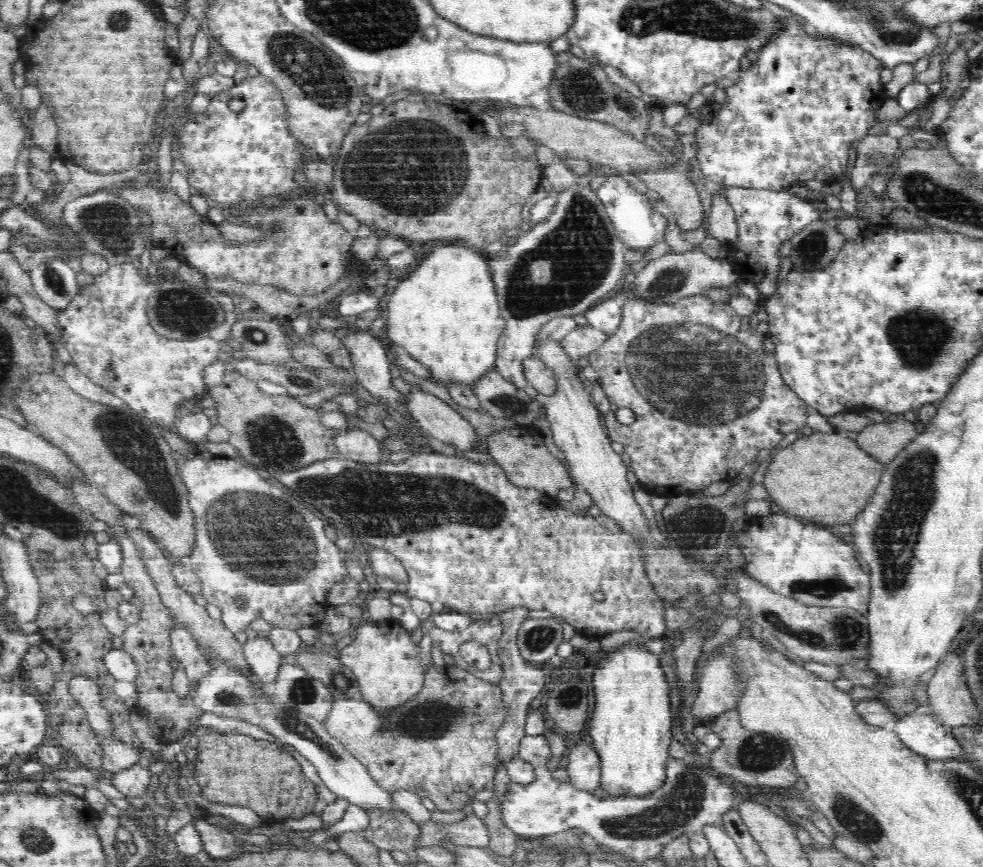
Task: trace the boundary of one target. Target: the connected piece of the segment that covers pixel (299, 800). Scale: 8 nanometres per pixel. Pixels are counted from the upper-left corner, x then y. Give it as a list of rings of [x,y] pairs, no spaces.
[[[199,727],[194,735],[198,738],[199,750],[194,762],[194,774],[202,791],[201,796],[207,801],[217,802],[222,806],[249,808],[258,814],[264,826],[284,822],[286,819],[302,819],[313,811],[317,802],[315,785],[302,773],[300,763],[276,743],[238,733],[220,734],[206,727]]]

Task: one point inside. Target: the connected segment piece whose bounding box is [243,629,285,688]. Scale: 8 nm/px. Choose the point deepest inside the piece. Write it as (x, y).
(264, 660)

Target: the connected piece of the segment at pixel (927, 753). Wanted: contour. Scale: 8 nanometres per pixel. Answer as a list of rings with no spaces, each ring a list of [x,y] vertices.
[[[912,713],[895,720],[894,732],[914,753],[932,760],[960,759],[960,743],[934,715]]]

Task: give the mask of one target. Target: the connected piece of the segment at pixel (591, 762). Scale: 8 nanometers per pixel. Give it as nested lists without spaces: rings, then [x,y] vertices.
[[[580,741],[568,755],[564,774],[570,775],[570,784],[591,793],[601,784],[600,757],[591,742]]]

